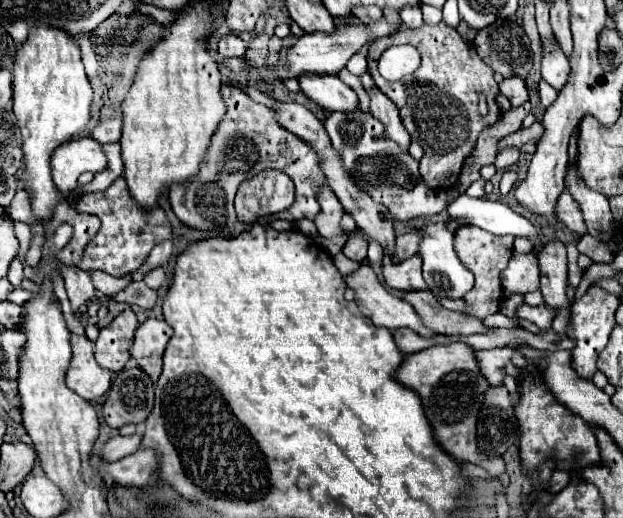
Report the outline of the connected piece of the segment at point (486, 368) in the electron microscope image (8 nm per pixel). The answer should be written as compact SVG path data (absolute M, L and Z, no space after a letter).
M502 347L502 349L488 349L488 351L478 351L478 363L482 363L482 373L486 373L486 379L490 381L492 387L502 385L504 381L504 367L512 361L514 349Z

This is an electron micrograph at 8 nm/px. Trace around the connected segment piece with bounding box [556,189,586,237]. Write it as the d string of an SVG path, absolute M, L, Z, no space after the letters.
M568 189L562 191L562 195L558 197L558 207L556 207L556 215L558 219L578 237L582 237L586 233L586 225L582 221L582 213L580 213L580 205L574 201L574 197L570 195Z

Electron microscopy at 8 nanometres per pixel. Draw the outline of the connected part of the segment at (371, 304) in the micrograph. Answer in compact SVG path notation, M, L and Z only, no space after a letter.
M364 265L364 267L360 267L356 273L344 277L344 281L346 281L348 287L352 287L352 289L356 291L356 305L362 309L362 313L364 313L374 325L378 325L378 327L388 327L390 331L400 329L400 327L406 327L406 329L412 329L412 331L416 331L420 337L426 337L426 339L434 339L434 337L438 335L438 333L434 333L432 329L428 329L428 327L422 323L420 315L416 313L416 309L414 309L410 303L406 303L404 299L394 297L392 293L388 293L388 291L378 283L374 271L372 271L368 265Z

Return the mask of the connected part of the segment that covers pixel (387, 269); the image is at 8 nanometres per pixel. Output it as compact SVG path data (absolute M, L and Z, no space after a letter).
M384 251L383 276L386 283L392 289L398 291L410 291L410 289L426 289L426 283L422 279L422 257L416 253L398 265L392 265L390 255Z

